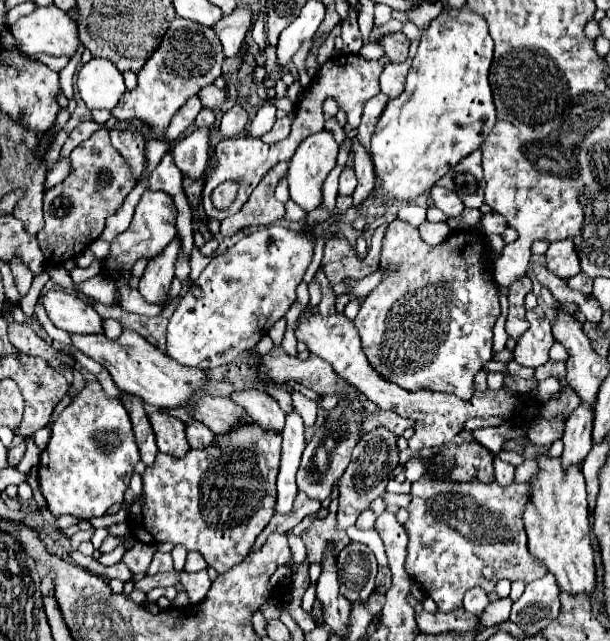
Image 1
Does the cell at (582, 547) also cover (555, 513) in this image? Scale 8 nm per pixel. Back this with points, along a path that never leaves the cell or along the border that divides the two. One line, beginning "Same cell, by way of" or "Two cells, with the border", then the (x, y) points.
Same cell, by way of (578, 547), (572, 535)

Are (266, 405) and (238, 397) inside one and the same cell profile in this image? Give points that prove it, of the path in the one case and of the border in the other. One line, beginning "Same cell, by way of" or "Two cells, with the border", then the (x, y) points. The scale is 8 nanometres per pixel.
Same cell, by way of (254, 399)

